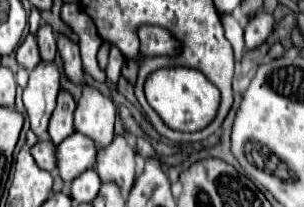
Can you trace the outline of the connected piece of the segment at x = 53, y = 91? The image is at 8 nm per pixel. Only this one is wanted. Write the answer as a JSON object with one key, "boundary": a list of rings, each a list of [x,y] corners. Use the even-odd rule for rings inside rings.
{"boundary":[[[39,63],[29,75],[29,83],[23,91],[23,105],[31,123],[31,131],[39,141],[49,139],[47,123],[55,109],[55,99],[59,93],[61,69],[55,63]]]}

